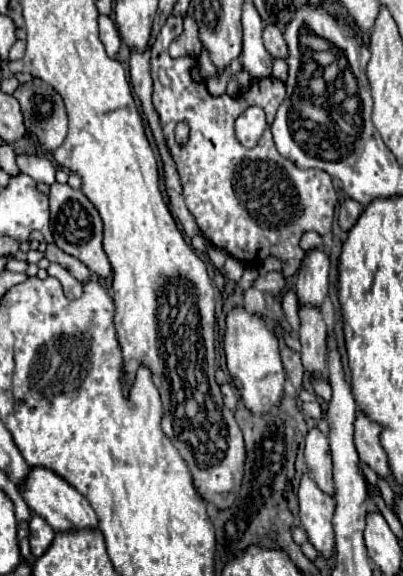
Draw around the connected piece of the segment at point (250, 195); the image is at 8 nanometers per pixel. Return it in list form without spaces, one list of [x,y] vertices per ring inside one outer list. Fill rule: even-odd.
[[[169,17],[167,22],[168,24],[165,24],[164,26],[170,26],[170,28],[161,29],[160,37],[157,37],[157,41],[155,41],[153,49],[151,49],[153,107],[155,107],[155,111],[157,111],[157,113],[159,113],[159,117],[161,117],[161,127],[163,127],[165,139],[167,139],[167,147],[169,147],[169,151],[171,151],[171,155],[173,155],[175,163],[177,163],[177,171],[179,171],[179,177],[181,177],[181,183],[183,183],[183,197],[185,197],[185,203],[187,203],[189,211],[193,213],[193,217],[195,217],[195,221],[197,221],[199,229],[201,229],[201,231],[209,237],[209,241],[211,241],[213,245],[217,245],[217,247],[225,249],[229,255],[237,257],[237,259],[239,259],[239,261],[243,261],[247,267],[259,267],[259,265],[263,263],[263,259],[265,259],[265,257],[275,255],[275,257],[279,257],[279,259],[283,259],[283,261],[285,261],[283,275],[293,275],[293,273],[299,269],[301,259],[305,257],[305,253],[299,249],[299,239],[301,239],[301,235],[303,235],[305,231],[317,231],[319,235],[325,235],[325,233],[329,233],[329,231],[331,231],[333,213],[335,213],[335,203],[337,203],[337,191],[335,191],[335,187],[333,187],[333,179],[331,179],[331,175],[329,175],[327,171],[321,171],[321,169],[301,169],[301,167],[297,167],[293,161],[285,159],[283,155],[279,155],[279,159],[277,159],[277,149],[275,149],[275,143],[273,143],[273,137],[271,137],[271,129],[269,129],[269,127],[265,129],[263,139],[259,141],[259,145],[257,145],[257,147],[253,147],[253,149],[245,149],[245,147],[237,141],[235,131],[233,131],[233,123],[235,123],[237,115],[241,115],[241,113],[243,113],[247,107],[251,107],[251,105],[259,105],[259,107],[265,111],[265,115],[267,115],[267,123],[273,123],[275,113],[277,113],[277,107],[279,107],[279,105],[281,105],[281,101],[285,99],[285,85],[283,85],[283,81],[279,81],[279,79],[275,79],[275,77],[253,79],[253,81],[251,81],[251,87],[247,87],[245,91],[239,91],[239,95],[235,95],[235,97],[231,97],[231,95],[227,95],[227,93],[223,93],[223,95],[219,95],[219,97],[211,95],[211,93],[207,91],[205,79],[203,79],[203,77],[201,77],[201,73],[199,73],[199,63],[197,63],[197,59],[195,59],[193,55],[183,55],[183,57],[173,59],[173,57],[167,53],[167,47],[171,45],[171,41],[175,41],[175,39],[183,33],[183,18]],[[179,121],[185,121],[185,123],[189,125],[189,139],[187,139],[187,143],[185,143],[185,145],[179,145],[179,143],[175,141],[175,127],[177,127],[177,123],[179,123]]]

